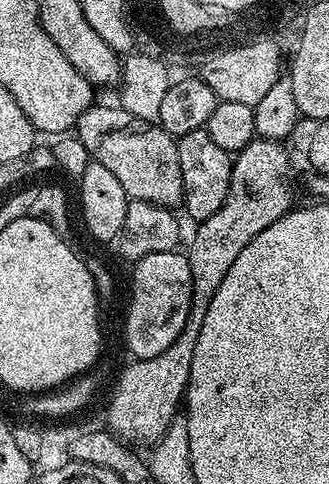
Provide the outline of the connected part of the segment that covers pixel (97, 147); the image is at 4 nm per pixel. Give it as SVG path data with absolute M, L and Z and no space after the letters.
M93 105L79 118L77 137L85 145L88 156L94 162L105 165L117 181L121 181L121 189L125 189L128 200L149 201L153 205L161 205L172 209L178 208L183 201L183 182L181 181L181 157L176 136L159 126L158 122L147 122L135 117L123 106L99 107Z

